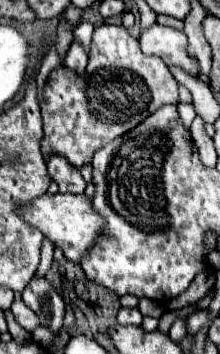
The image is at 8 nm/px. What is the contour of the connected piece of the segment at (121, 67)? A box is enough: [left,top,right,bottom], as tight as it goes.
[41,24,179,168]

